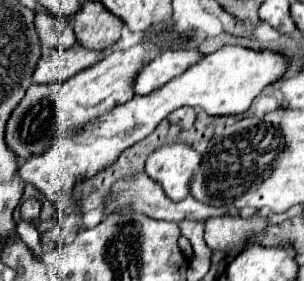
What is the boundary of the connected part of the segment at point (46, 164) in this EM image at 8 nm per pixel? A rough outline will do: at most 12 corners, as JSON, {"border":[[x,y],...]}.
{"border":[[223,46],[161,52],[135,98],[17,168],[59,214],[43,242],[83,228],[73,186],[109,168],[173,110],[243,114],[287,68]]}

